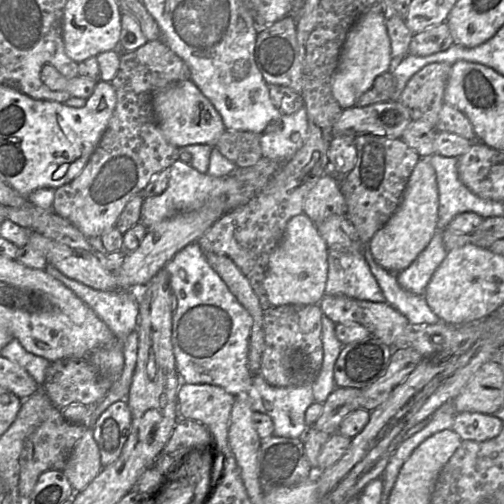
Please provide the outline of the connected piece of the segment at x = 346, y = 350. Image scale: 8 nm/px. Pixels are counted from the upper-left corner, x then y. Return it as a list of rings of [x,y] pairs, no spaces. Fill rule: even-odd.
[[[370,335],[344,345],[333,369],[336,386],[369,386],[385,373],[391,351],[391,347]]]

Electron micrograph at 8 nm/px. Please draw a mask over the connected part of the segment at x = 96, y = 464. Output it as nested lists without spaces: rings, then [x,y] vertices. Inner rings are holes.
[[[88,428],[73,448],[63,472],[74,491],[81,492],[94,480],[102,468],[93,429]]]

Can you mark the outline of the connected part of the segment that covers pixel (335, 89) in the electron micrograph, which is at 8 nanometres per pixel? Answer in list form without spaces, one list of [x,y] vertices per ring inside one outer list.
[[[368,13],[350,29],[343,45],[339,64],[332,80],[332,94],[342,109],[354,107],[375,79],[389,71],[392,61],[391,42],[383,13]]]

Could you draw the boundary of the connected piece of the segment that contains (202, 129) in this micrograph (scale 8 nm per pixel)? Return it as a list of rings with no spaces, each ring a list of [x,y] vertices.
[[[191,80],[179,81],[156,91],[153,95],[152,106],[161,132],[175,147],[192,144],[214,146],[226,130],[218,111]]]

